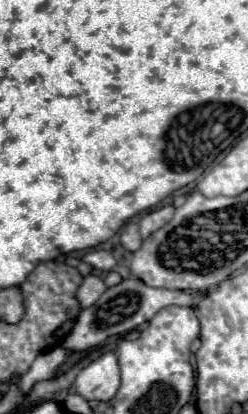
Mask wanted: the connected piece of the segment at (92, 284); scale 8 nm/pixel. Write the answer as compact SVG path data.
M97 274L85 276L83 284L81 284L79 290L77 290L77 298L79 298L79 302L81 302L81 308L87 308L87 306L95 304L95 300L99 300L99 296L101 296L105 290L107 290L107 286L103 284L101 276L97 276Z

